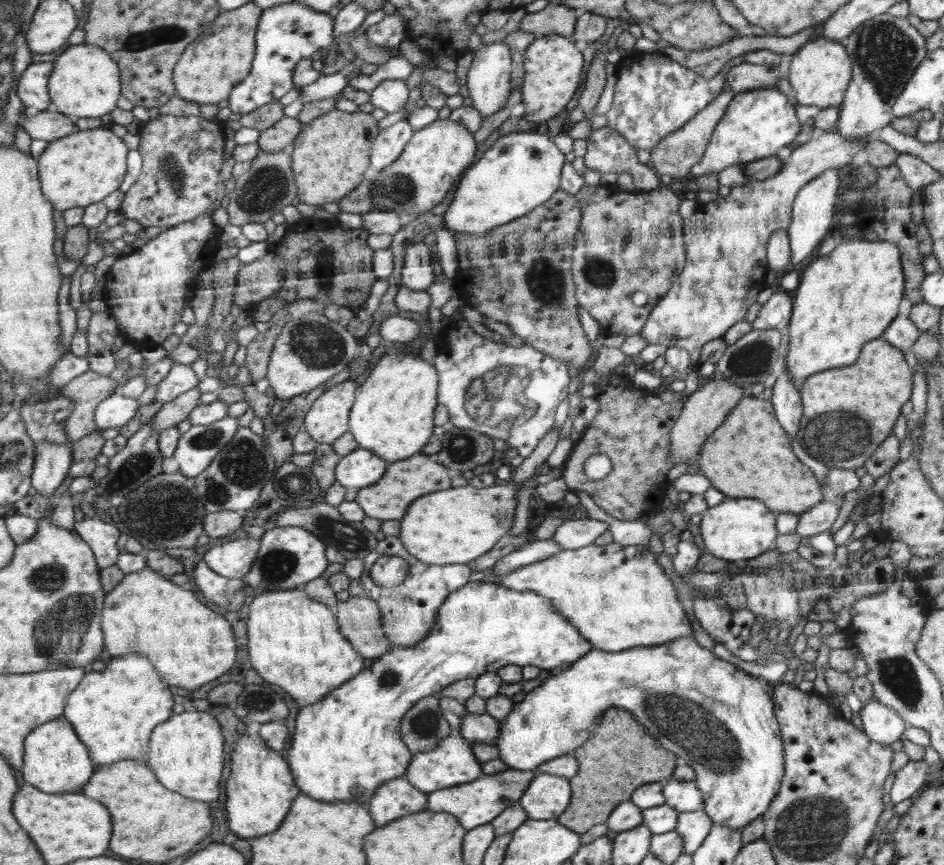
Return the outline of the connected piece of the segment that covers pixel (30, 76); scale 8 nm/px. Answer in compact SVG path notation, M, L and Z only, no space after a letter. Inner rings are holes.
M55 61L32 64L20 82L20 94L32 112L48 110L53 102L50 82L55 70Z

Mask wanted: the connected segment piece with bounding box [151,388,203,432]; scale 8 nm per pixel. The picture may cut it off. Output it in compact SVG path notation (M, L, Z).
M194 388L182 394L176 401L166 403L151 420L160 432L184 422L190 414L201 406L202 390Z

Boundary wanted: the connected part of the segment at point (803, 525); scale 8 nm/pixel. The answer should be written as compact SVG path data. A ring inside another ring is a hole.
M820 501L800 514L795 533L801 537L809 537L831 530L839 509L838 501Z

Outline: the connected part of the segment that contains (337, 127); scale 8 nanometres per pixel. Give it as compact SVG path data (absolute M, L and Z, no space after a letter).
M334 109L304 124L301 135L292 144L291 156L300 202L322 205L348 196L362 182L373 141L378 136L376 119L360 110L350 113Z

